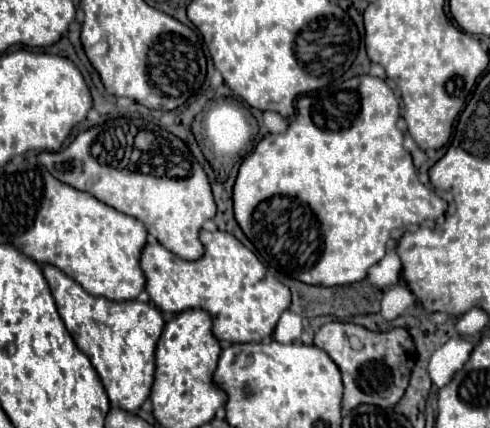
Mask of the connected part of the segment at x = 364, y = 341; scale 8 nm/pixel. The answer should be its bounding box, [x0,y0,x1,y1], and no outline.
[313,322,415,410]

